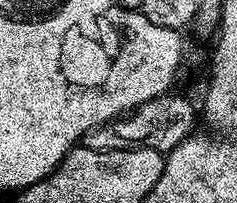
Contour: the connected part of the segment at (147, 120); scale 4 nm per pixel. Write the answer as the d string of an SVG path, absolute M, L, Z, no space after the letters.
M166 94L151 98L144 106L116 120L108 120L103 126L91 130L83 141L84 147L100 152L111 150L131 150L132 148L150 148L162 154L168 154L179 142L194 135L193 128L199 124L199 112L185 96Z

